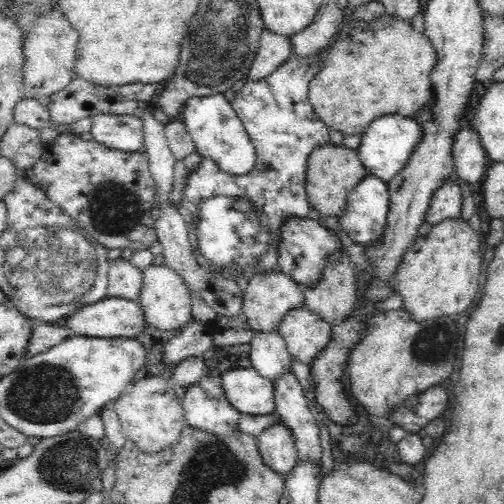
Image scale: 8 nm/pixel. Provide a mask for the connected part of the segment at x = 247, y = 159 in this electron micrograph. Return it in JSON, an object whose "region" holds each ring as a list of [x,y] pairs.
{"region":[[[222,93],[205,97],[190,97],[185,104],[184,125],[191,136],[201,158],[208,158],[222,171],[229,175],[245,175],[254,168],[255,148],[250,142],[244,126],[232,104]]]}

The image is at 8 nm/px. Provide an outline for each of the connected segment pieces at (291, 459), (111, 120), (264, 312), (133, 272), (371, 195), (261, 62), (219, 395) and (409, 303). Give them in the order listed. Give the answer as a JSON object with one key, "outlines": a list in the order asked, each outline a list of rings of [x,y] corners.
{"outlines":[[[[272,423],[256,439],[262,461],[285,481],[299,462],[293,433],[281,423]]],[[[100,114],[92,116],[94,140],[122,152],[140,150],[143,145],[143,120],[135,115]]],[[[270,270],[254,275],[248,280],[242,312],[246,318],[247,325],[250,326],[250,330],[255,334],[262,335],[278,332],[283,317],[291,309],[302,305],[305,305],[302,286],[298,285],[292,277],[286,276],[286,273]]],[[[121,258],[108,263],[107,296],[124,297],[138,302],[143,285],[143,271]]],[[[367,174],[351,192],[346,210],[338,219],[348,240],[366,249],[383,236],[388,210],[390,197],[387,183]]],[[[265,29],[261,34],[253,63],[250,64],[249,70],[246,71],[246,80],[256,81],[270,76],[274,69],[291,57],[291,52],[292,41],[289,40],[288,36],[282,36],[280,33]]],[[[206,376],[188,388],[181,406],[185,422],[192,428],[220,437],[238,431],[241,414],[226,401],[221,384]]],[[[448,217],[446,220],[435,224],[425,237],[418,237],[405,250],[401,256],[400,263],[397,264],[396,274],[394,274],[394,292],[400,296],[401,308],[408,311],[409,316],[414,321],[434,320],[440,316],[454,316],[470,308],[478,294],[478,278],[480,278],[480,242],[478,236],[466,226],[466,221],[462,217]]]]}

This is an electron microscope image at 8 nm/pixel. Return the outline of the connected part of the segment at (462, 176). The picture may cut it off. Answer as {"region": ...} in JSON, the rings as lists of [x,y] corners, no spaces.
{"region":[[[460,129],[452,144],[454,177],[472,187],[485,176],[486,153],[474,129]]]}

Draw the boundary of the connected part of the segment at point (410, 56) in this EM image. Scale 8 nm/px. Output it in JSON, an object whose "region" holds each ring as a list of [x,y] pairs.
{"region":[[[385,13],[372,21],[347,21],[326,50],[321,68],[309,82],[307,96],[313,111],[329,130],[342,136],[362,136],[369,125],[387,113],[411,117],[433,100],[430,74],[437,62],[432,43],[416,33],[410,21]]]}

